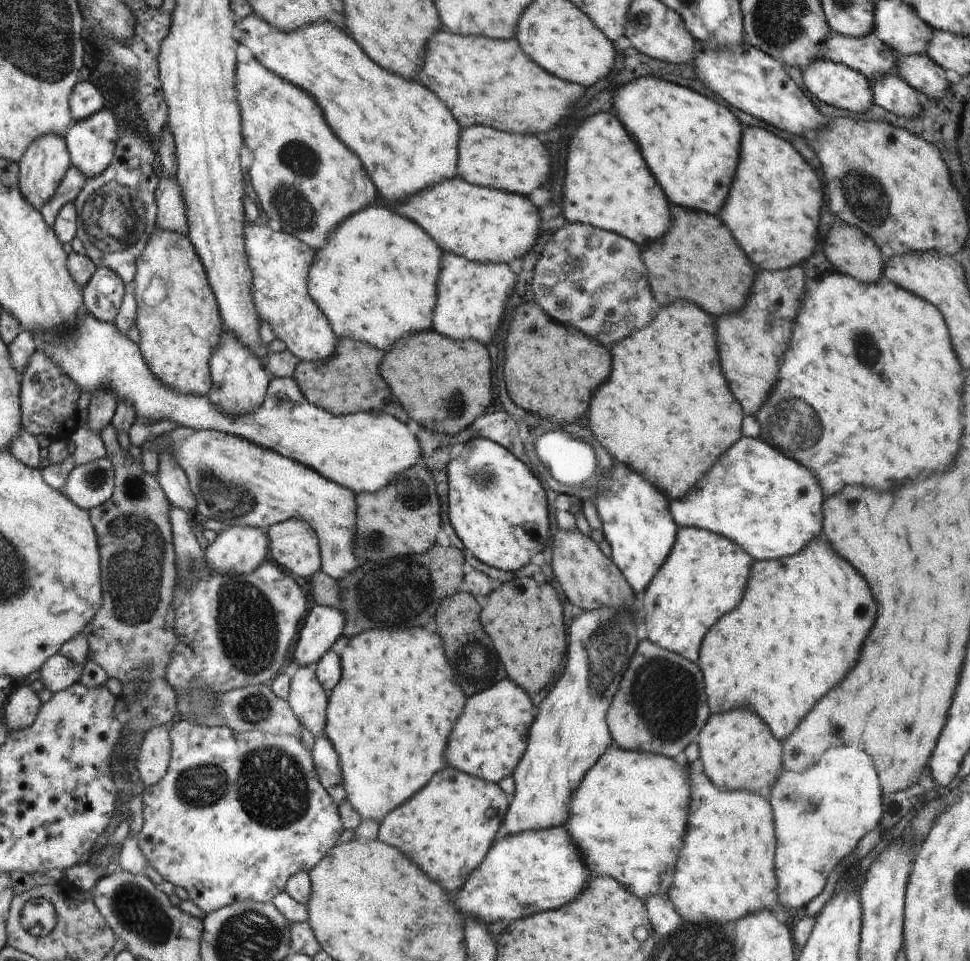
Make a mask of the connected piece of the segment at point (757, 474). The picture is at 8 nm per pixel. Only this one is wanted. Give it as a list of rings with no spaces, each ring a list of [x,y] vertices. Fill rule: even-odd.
[[[744,438],[736,448],[730,448],[720,460],[716,460],[716,468],[696,483],[686,496],[678,500],[670,500],[671,515],[679,527],[698,527],[728,536],[730,540],[736,540],[752,558],[756,560],[772,560],[782,556],[792,556],[806,548],[811,540],[822,537],[824,502],[822,487],[817,476],[808,468],[788,458],[778,449],[766,444],[762,439]]]

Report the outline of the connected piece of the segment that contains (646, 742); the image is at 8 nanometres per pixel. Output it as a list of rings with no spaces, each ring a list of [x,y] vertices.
[[[643,636],[607,712],[607,723],[616,746],[628,751],[656,753],[675,759],[690,742],[694,742],[710,714],[700,669],[696,663],[692,664],[679,653],[662,648]]]

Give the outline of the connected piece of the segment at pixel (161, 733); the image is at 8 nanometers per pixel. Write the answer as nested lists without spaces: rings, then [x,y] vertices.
[[[165,725],[147,730],[135,760],[137,779],[146,787],[155,785],[164,778],[170,760],[170,738]]]

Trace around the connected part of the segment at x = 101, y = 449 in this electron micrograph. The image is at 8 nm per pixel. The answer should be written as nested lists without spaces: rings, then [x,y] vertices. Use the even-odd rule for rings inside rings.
[[[87,425],[78,426],[70,440],[74,442],[75,466],[106,457],[107,450],[101,436]]]

